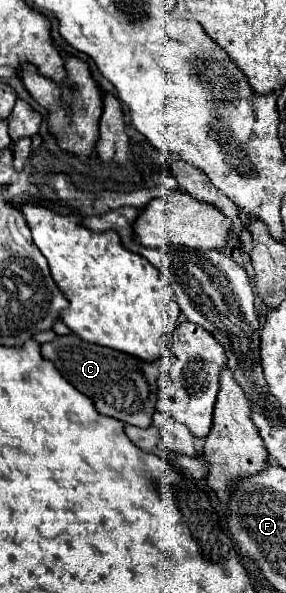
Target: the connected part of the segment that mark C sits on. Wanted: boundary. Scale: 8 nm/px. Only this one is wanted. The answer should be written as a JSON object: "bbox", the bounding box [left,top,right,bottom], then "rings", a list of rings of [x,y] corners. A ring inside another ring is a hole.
{"bbox":[42,334,162,428],"rings":[[[74,334],[56,336],[52,342],[42,344],[42,356],[54,362],[58,372],[78,392],[88,396],[102,416],[116,414],[114,416],[116,420],[120,418],[138,420],[138,424],[136,422],[124,422],[124,424],[132,424],[140,428],[146,428],[152,424],[152,414],[156,412],[156,400],[158,400],[158,376],[160,376],[162,358],[158,358],[156,362],[144,362],[124,352],[84,342]],[[110,406],[112,406],[112,412],[110,412]]]}

